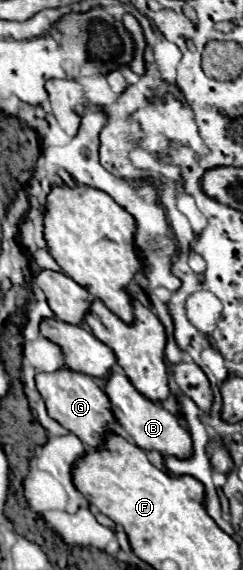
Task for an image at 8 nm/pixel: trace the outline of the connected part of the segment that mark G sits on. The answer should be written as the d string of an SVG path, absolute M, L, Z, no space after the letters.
M58 369L54 373L38 373L36 387L46 401L48 415L62 427L72 431L88 449L100 449L106 433L114 431L116 417L112 415L112 403L104 389L92 377L70 369Z

